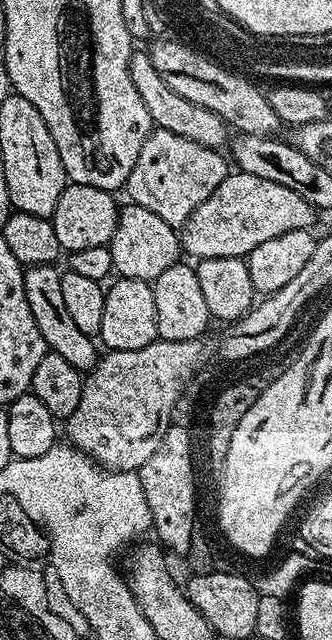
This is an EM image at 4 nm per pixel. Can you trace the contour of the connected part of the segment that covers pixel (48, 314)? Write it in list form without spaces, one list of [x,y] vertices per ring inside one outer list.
[[[52,264],[28,265],[25,268],[23,290],[27,294],[27,306],[31,306],[31,315],[35,318],[35,326],[39,326],[39,334],[43,334],[46,349],[59,354],[59,358],[71,362],[71,366],[75,366],[78,372],[85,374],[98,362],[98,345],[95,343],[94,337],[83,334],[83,330],[79,330],[79,326],[75,326],[75,322],[71,322],[71,313],[67,311],[67,305],[63,299],[61,274],[62,269]]]

